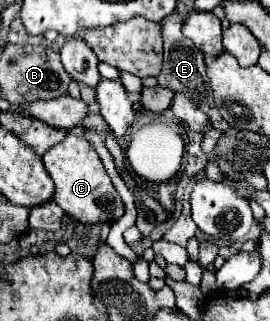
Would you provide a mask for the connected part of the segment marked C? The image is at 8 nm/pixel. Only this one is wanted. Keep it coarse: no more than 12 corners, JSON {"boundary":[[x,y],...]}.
{"boundary":[[73,133],[43,155],[53,201],[79,223],[123,215],[93,145]]}

